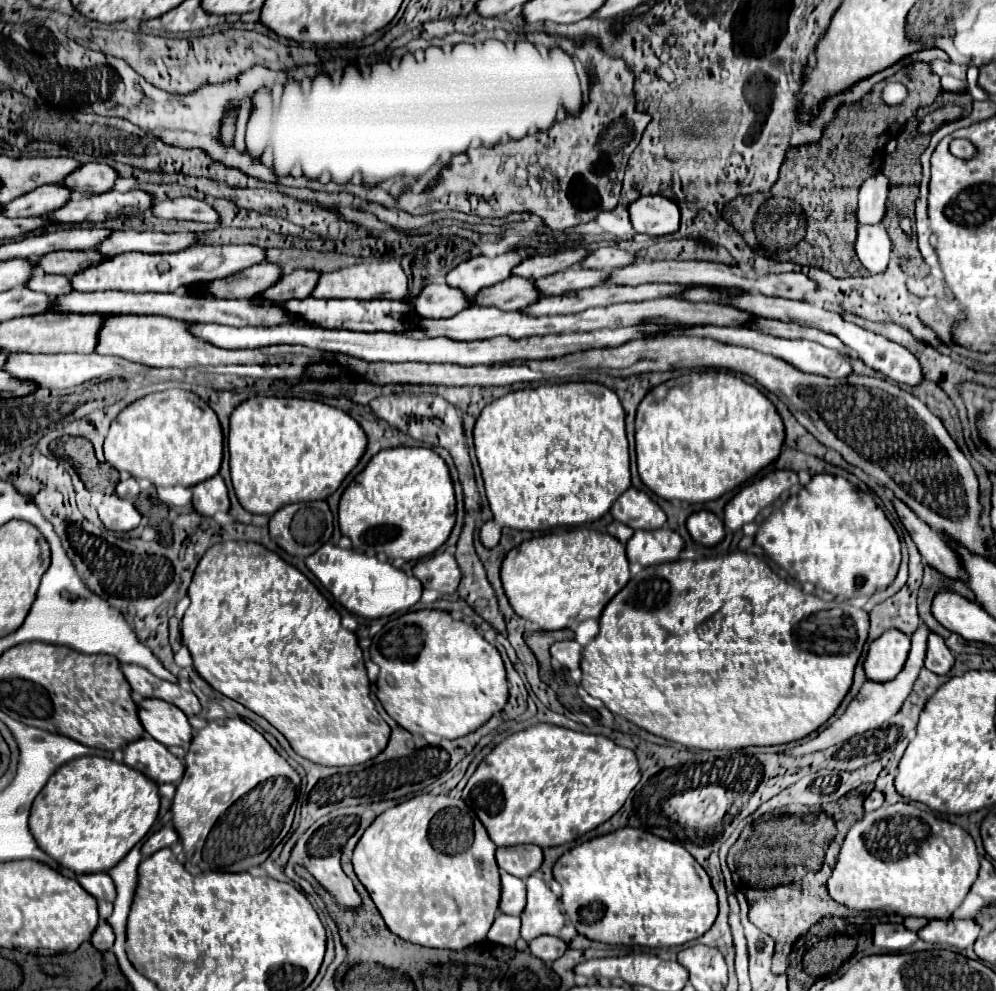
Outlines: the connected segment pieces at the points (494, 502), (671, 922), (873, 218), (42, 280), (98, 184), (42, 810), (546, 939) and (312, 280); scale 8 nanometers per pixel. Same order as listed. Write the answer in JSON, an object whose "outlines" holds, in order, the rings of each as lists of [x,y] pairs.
{"outlines":[[[[598,382],[544,384],[494,400],[482,408],[476,420],[474,448],[494,520],[514,530],[550,530],[594,522],[630,486],[624,408],[612,390]]],[[[620,828],[612,834],[606,836],[596,836],[592,840],[586,840],[582,844],[578,844],[576,848],[564,852],[558,862],[552,868],[554,880],[562,886],[562,906],[566,916],[570,916],[570,922],[574,924],[574,928],[578,930],[578,934],[590,938],[590,940],[598,940],[604,944],[624,944],[624,946],[650,946],[650,948],[662,948],[662,946],[682,946],[686,942],[692,942],[696,938],[700,938],[704,932],[708,932],[708,928],[714,924],[716,916],[718,916],[718,902],[716,902],[716,892],[710,884],[710,878],[706,874],[706,870],[690,856],[690,852],[686,852],[682,846],[668,842],[664,838],[658,838],[650,832],[638,830],[638,828]]],[[[878,172],[864,180],[858,196],[858,222],[870,224],[880,222],[886,212],[886,196],[888,196],[888,178]]],[[[42,270],[32,272],[32,278],[28,280],[28,288],[36,290],[36,292],[44,292],[50,298],[72,292],[68,276],[54,276],[54,274],[46,274]]],[[[82,164],[68,178],[64,178],[62,186],[68,186],[72,194],[100,194],[108,192],[118,178],[116,170],[108,164]]],[[[84,756],[66,762],[52,774],[44,790],[40,790],[40,794],[32,802],[28,826],[38,846],[62,866],[78,874],[108,872],[132,850],[132,846],[136,846],[148,834],[148,830],[154,826],[158,818],[158,808],[160,808],[158,784],[152,782],[148,776],[110,758]]],[[[544,934],[544,936],[540,936],[540,938],[530,940],[530,942],[528,942],[528,948],[530,948],[530,952],[532,952],[536,958],[540,958],[540,960],[544,960],[544,962],[554,962],[556,958],[560,958],[560,956],[566,952],[568,946],[566,946],[566,942],[560,940],[558,936]]],[[[294,270],[276,282],[276,286],[270,286],[266,292],[262,292],[262,298],[278,304],[290,298],[308,298],[316,288],[316,278],[320,278],[320,272],[316,270]]]]}

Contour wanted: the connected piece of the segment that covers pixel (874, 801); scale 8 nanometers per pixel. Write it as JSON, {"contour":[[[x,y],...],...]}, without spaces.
{"contour":[[[872,790],[872,792],[866,796],[866,800],[864,800],[864,810],[866,810],[866,812],[872,812],[872,810],[880,808],[882,804],[884,804],[884,794],[878,792],[878,790]]]}

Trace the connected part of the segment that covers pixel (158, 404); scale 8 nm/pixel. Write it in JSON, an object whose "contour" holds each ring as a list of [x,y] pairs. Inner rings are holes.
{"contour":[[[164,390],[132,402],[114,418],[104,442],[104,456],[116,470],[146,478],[154,486],[196,486],[218,474],[222,444],[218,416],[204,400],[192,392]]]}

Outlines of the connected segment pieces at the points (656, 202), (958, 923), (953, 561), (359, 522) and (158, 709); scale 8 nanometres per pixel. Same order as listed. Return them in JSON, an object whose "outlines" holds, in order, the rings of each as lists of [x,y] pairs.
{"outlines":[[[[662,194],[642,196],[630,204],[630,220],[640,234],[666,236],[680,228],[680,208]]],[[[948,918],[948,920],[930,920],[918,936],[924,942],[950,944],[956,948],[968,948],[976,942],[980,934],[980,926],[972,918]]],[[[892,498],[892,504],[894,504],[904,528],[910,532],[914,544],[918,546],[924,562],[930,564],[932,568],[936,568],[938,572],[942,572],[948,578],[964,578],[964,570],[962,570],[962,564],[960,564],[958,556],[954,554],[952,548],[946,546],[942,536],[936,530],[932,530],[930,526],[926,526],[926,522],[922,522],[898,498]]],[[[398,446],[380,450],[344,490],[338,508],[338,522],[342,534],[352,540],[354,550],[368,556],[382,552],[388,558],[418,560],[436,552],[448,540],[456,522],[456,498],[448,466],[436,452],[428,448]]],[[[144,698],[138,706],[138,718],[144,730],[166,748],[182,746],[186,748],[192,740],[192,728],[184,712],[168,702],[156,698]]]]}

